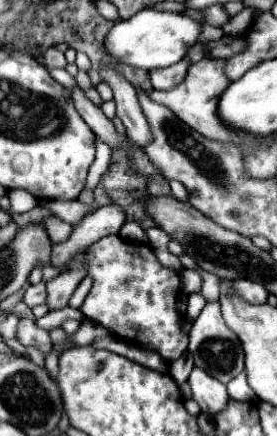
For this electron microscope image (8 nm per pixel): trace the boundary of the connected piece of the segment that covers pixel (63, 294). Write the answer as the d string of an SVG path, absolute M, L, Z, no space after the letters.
M75 269L75 271L65 271L59 277L51 279L47 283L47 301L45 301L47 307L51 311L67 307L69 297L73 295L75 287L81 283L83 277L85 277L85 271L83 269Z

